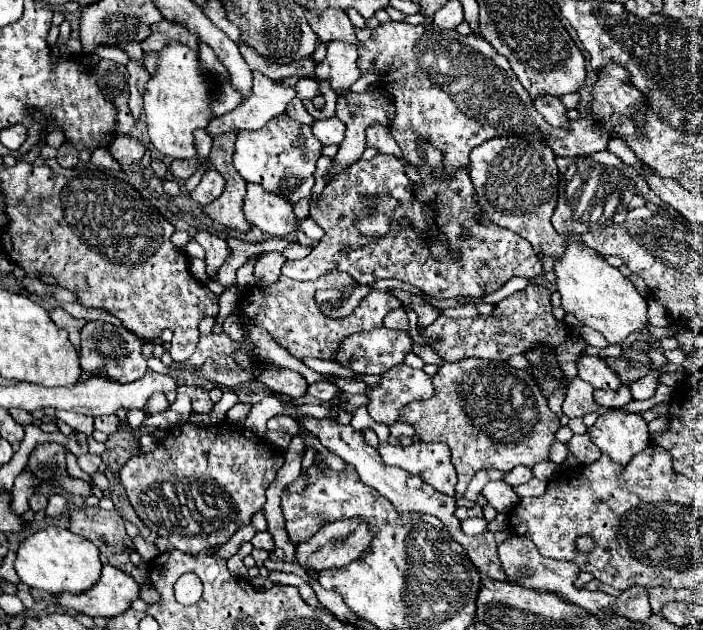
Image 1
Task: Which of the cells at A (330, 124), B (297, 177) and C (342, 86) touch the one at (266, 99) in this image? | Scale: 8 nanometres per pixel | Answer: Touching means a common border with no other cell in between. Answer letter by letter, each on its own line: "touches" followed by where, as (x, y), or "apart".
A: apart
B: touches (262, 126)
C: apart

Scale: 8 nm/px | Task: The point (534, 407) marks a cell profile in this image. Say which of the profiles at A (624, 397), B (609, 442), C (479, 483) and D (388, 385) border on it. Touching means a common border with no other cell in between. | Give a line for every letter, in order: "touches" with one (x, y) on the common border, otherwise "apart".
A: apart
B: apart
C: touches (471, 478)
D: touches (417, 400)

